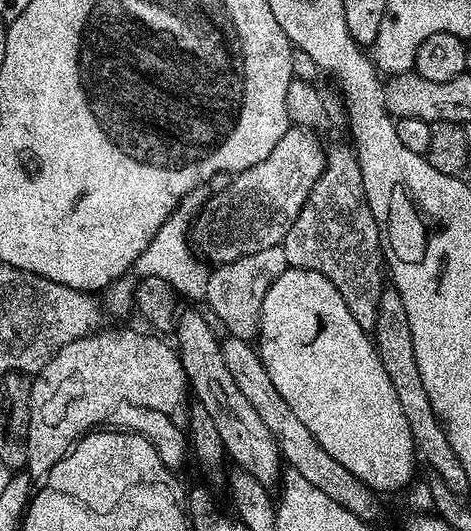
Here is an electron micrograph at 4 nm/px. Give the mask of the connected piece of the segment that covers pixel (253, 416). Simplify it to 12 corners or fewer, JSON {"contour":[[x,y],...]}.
{"contour":[[198,311],[176,350],[235,468],[273,488],[284,460]]}

